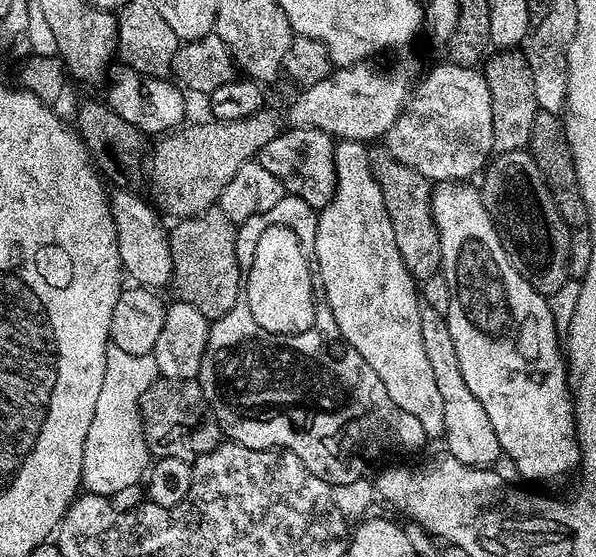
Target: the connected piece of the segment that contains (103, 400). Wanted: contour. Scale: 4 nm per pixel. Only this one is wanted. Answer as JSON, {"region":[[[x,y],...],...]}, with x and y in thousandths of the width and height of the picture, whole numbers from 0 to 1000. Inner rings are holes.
{"region":[[[181,621],[178,627],[178,677],[171,677],[171,698],[164,698],[164,727],[158,727],[158,756],[144,777],[144,799],[138,806],[138,849],[134,865],[151,889],[190,890],[206,876],[235,867],[252,844],[252,819],[242,758],[235,747],[235,715],[268,673],[260,641],[211,634]]]}

